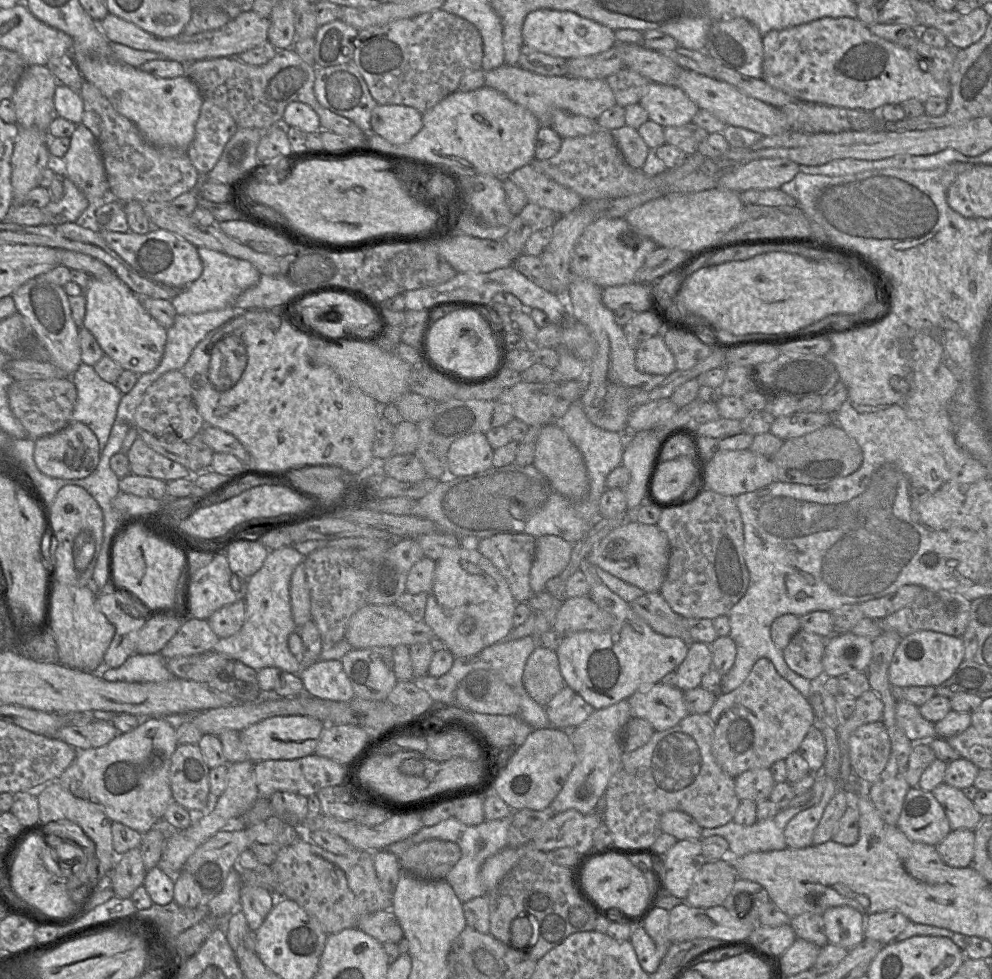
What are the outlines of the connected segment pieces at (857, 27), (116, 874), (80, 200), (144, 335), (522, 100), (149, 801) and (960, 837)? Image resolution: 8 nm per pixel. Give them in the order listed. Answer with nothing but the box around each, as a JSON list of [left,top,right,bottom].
[[763,18,950,111],[110,848,146,899],[41,177,89,224],[83,277,167,375],[485,63,616,126],[57,718,176,834],[936,830,975,868]]

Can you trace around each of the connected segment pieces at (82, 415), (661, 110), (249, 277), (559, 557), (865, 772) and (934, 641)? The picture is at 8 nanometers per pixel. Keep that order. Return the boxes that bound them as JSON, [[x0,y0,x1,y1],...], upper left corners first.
[[71,363,123,453],[639,83,699,127],[171,247,260,314],[530,535,573,594],[848,721,891,784],[888,630,964,686]]

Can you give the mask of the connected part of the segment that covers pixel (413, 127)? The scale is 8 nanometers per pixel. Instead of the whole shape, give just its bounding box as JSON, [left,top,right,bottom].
[371,104,422,144]

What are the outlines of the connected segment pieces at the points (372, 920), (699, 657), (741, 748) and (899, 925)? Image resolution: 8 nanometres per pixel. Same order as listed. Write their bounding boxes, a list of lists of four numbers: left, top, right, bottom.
[[357,909,404,943],[676,642,712,691],[709,658,815,778],[865,910,910,946]]

